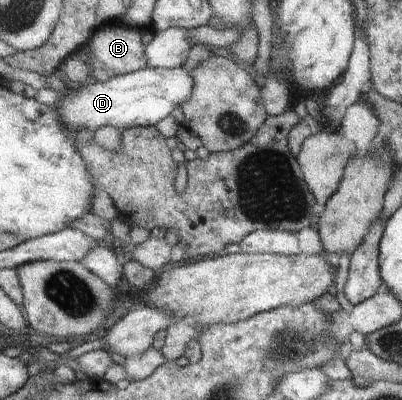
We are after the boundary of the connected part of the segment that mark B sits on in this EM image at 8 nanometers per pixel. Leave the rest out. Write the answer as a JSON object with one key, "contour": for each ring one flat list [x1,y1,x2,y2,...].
{"contour":[[121,23,101,26,88,42,94,59,111,74,127,75,149,66,142,29]]}

